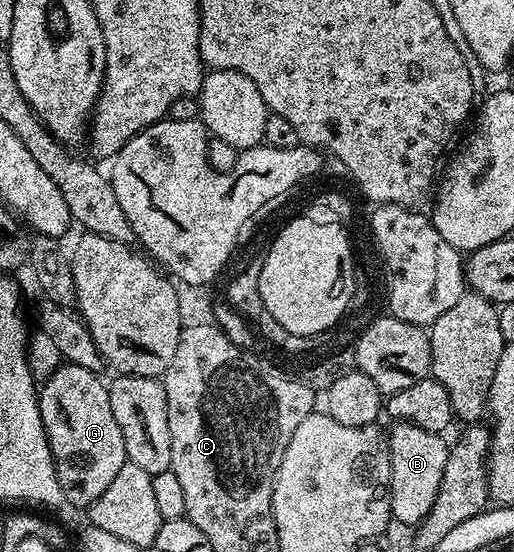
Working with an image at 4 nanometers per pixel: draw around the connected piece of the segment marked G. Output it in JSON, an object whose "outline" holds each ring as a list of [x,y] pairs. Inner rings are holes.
{"outline":[[[65,363],[38,389],[42,423],[62,495],[83,510],[87,510],[110,483],[114,483],[114,475],[122,471],[128,460],[122,430],[114,419],[114,411],[110,411],[108,385],[100,380],[97,374],[86,371],[86,367]]]}

